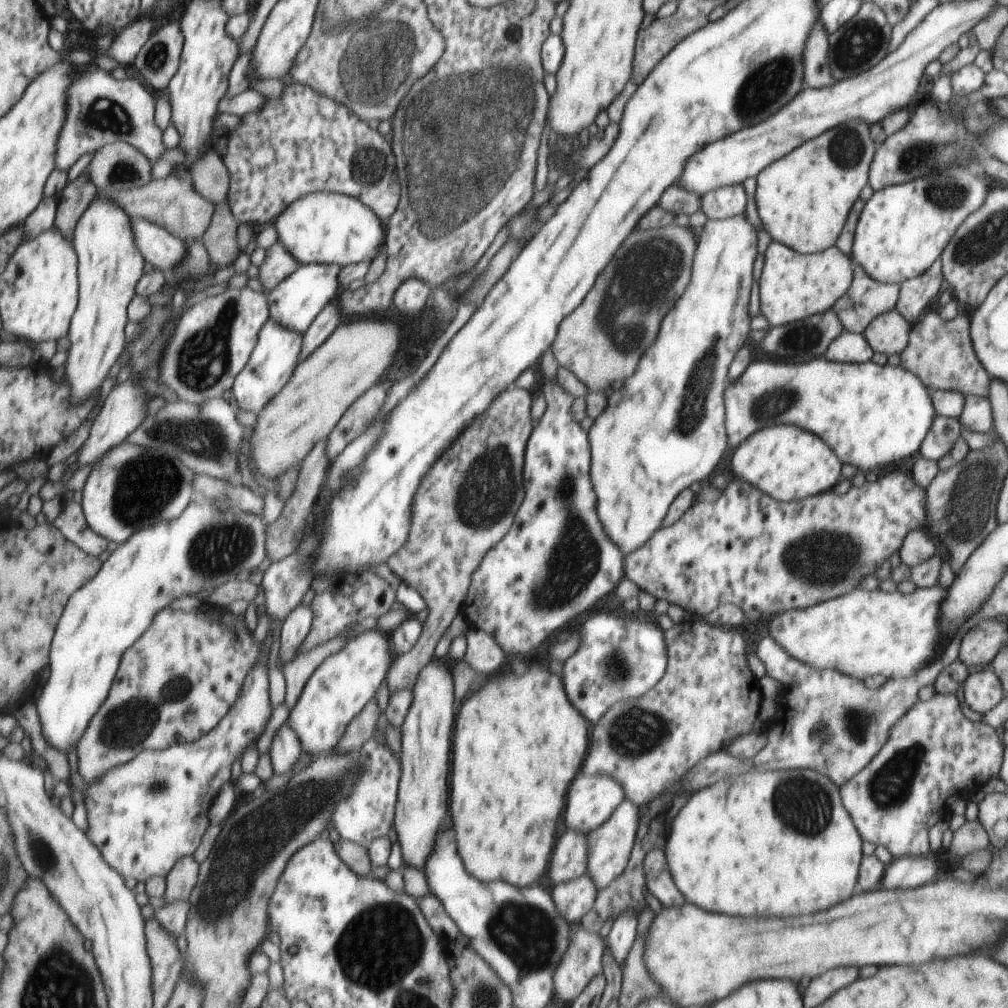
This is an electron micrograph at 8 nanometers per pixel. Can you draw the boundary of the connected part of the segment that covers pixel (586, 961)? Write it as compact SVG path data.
M578 924L571 928L571 940L564 955L560 958L558 965L552 974L553 994L562 1004L571 1002L576 996L588 986L588 982L603 971L603 954L605 941L598 935L588 933Z

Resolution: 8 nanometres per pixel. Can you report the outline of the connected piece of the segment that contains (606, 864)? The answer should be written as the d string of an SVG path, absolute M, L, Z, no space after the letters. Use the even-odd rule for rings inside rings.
M623 801L604 823L601 823L599 827L585 835L588 848L585 875L590 876L597 891L607 887L612 880L619 878L623 874L628 860L631 858L632 846L635 842L640 818L640 808L629 801Z

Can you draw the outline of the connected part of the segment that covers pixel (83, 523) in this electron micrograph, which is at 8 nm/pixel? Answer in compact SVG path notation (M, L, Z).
M71 501L64 504L62 512L53 524L73 541L79 548L93 556L99 556L107 550L109 540L99 536L89 525L81 502Z

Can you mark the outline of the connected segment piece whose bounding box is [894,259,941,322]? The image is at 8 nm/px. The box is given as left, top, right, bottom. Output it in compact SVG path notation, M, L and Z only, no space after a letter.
M938 259L923 274L899 285L899 295L894 309L905 320L915 322L925 312L929 302L937 296L939 286L941 286L941 270Z

